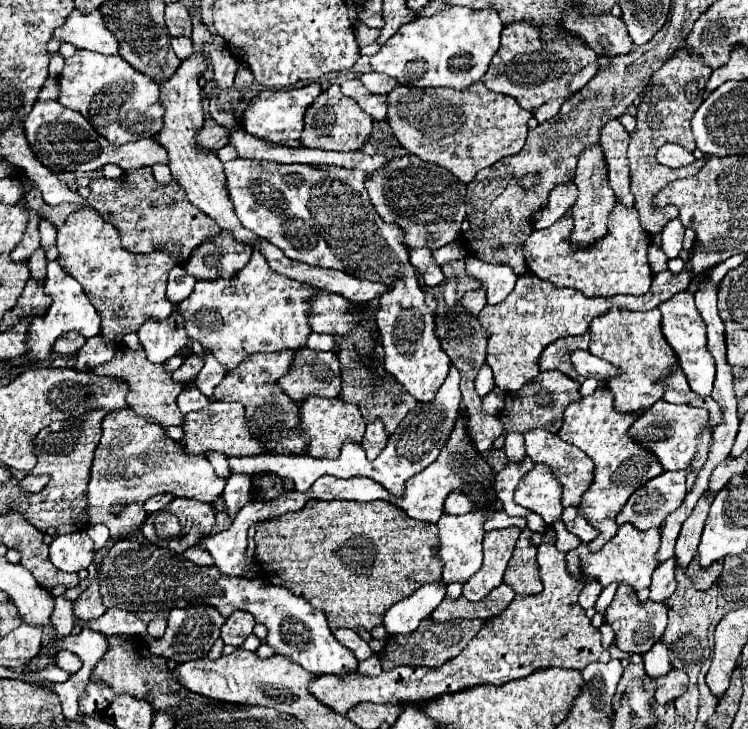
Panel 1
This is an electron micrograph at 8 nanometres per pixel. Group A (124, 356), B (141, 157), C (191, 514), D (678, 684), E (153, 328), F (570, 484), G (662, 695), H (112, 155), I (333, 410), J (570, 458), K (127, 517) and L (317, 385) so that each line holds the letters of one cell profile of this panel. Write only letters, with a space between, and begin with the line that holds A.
A
B H
C
D G
E
F J
I
K
L

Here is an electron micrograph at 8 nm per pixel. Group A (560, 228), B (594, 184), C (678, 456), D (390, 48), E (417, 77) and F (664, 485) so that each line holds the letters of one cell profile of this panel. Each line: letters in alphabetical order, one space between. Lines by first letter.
A
B
C
D E
F

